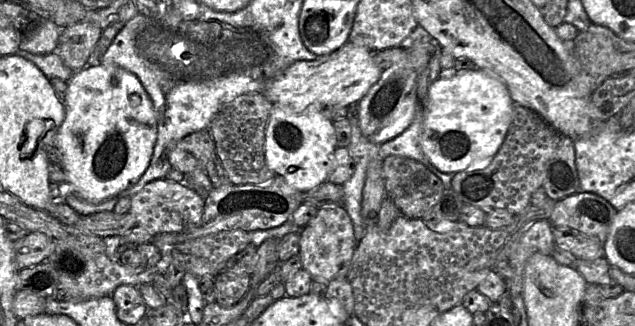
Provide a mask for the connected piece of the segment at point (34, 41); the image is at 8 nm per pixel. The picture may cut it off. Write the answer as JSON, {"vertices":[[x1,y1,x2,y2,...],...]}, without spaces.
{"vertices":[[40,20,24,34,20,49,33,54,53,53,61,33,62,29,51,20]]}

